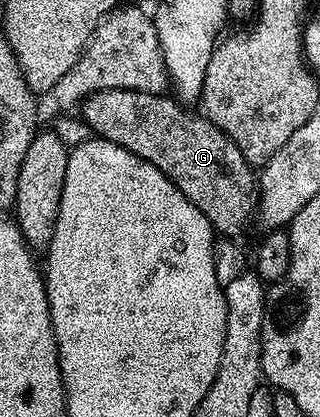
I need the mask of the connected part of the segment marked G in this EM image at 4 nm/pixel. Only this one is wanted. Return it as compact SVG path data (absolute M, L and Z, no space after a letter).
M114 88L93 92L81 105L83 120L92 128L94 135L101 140L108 140L157 166L205 218L209 218L212 228L223 238L239 238L246 226L257 212L259 190L257 172L250 162L237 150L237 146L218 126L208 120L206 115L194 116L190 107L184 106L170 95L153 92L138 92L135 88Z

